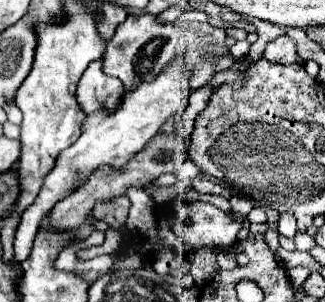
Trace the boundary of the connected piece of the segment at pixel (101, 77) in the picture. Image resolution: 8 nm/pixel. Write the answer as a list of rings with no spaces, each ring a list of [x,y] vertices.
[[[100,61],[90,63],[78,83],[78,101],[86,115],[96,111],[114,113],[120,107],[124,93],[126,89],[122,83],[118,83],[116,77],[102,73]]]

